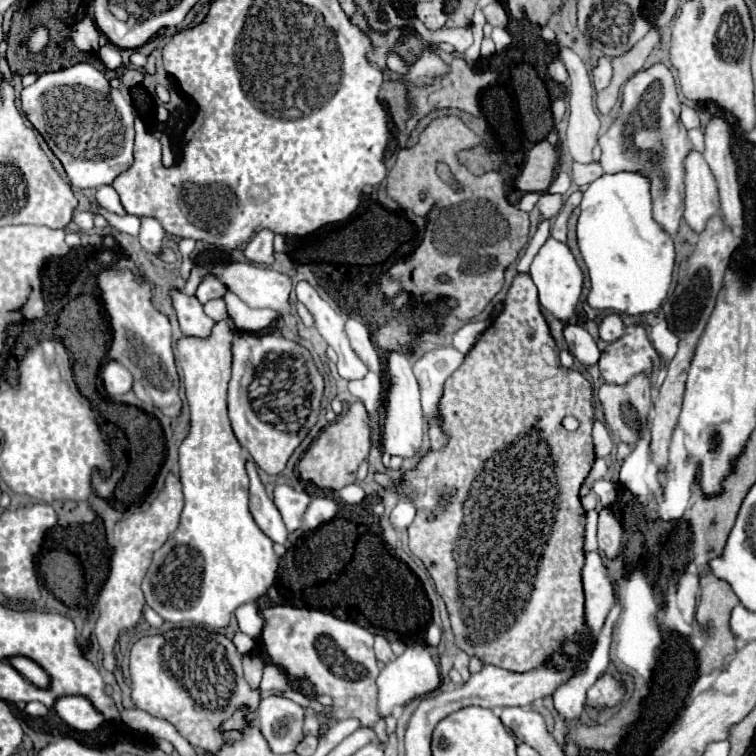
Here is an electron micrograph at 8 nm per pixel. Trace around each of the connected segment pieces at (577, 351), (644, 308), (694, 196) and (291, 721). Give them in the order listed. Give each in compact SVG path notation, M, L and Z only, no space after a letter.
M566 325L564 327L564 339L568 343L570 353L584 365L598 365L602 351L598 349L592 335L582 329L580 325Z
M616 173L602 175L584 191L578 217L578 247L588 267L592 289L588 293L588 303L600 311L614 311L618 315L642 315L656 311L668 295L674 271L674 243L668 233L652 219L650 183L640 173Z
M698 151L686 157L686 211L684 221L692 231L702 233L706 223L720 213L716 179Z
M266 697L258 707L258 729L278 755L292 753L302 739L304 709L284 697Z

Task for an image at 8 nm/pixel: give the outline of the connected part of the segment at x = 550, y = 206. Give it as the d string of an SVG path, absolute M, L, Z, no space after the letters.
M542 193L540 195L540 201L538 201L538 211L540 211L540 217L538 221L546 221L546 219L552 219L558 215L558 211L562 209L562 201L564 197L562 195L550 195L550 193Z

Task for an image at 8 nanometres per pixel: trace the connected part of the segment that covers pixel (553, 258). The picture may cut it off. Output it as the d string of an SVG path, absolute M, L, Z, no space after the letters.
M548 239L544 243L544 247L540 249L540 253L534 257L532 265L530 265L530 275L538 287L538 295L540 295L540 303L542 307L554 315L558 321L568 323L574 315L576 315L576 305L580 301L582 295L582 269L578 267L574 255L570 253L566 243L560 243L556 239Z

